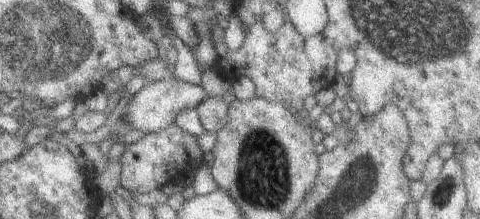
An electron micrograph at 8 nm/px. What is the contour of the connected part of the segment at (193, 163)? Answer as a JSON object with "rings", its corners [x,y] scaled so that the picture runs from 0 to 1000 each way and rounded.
{"rings":[[[360,557],[340,594],[306,607],[283,648],[260,658],[250,712],[250,845],[275,881],[308,881],[352,831],[381,831],[400,813],[408,772],[425,744],[423,699],[410,630]]]}

